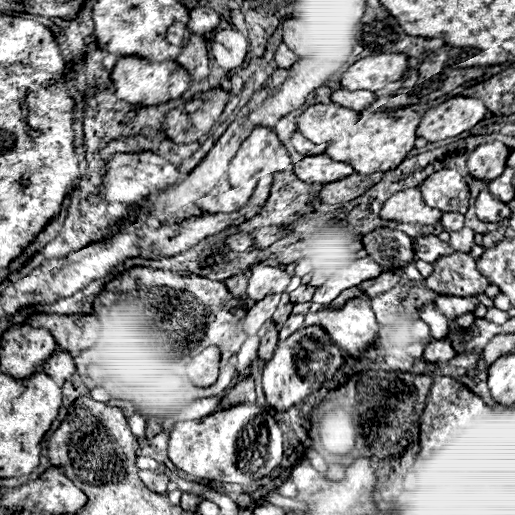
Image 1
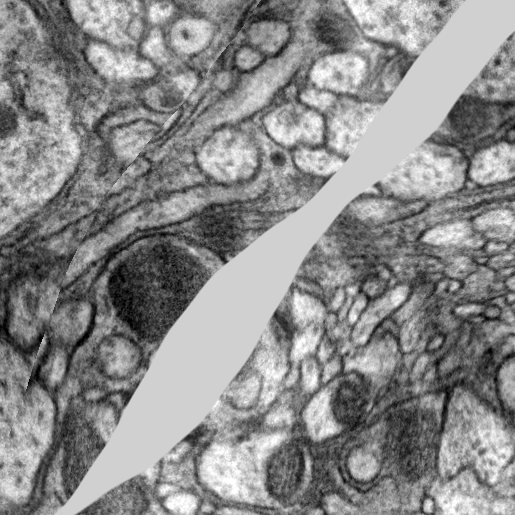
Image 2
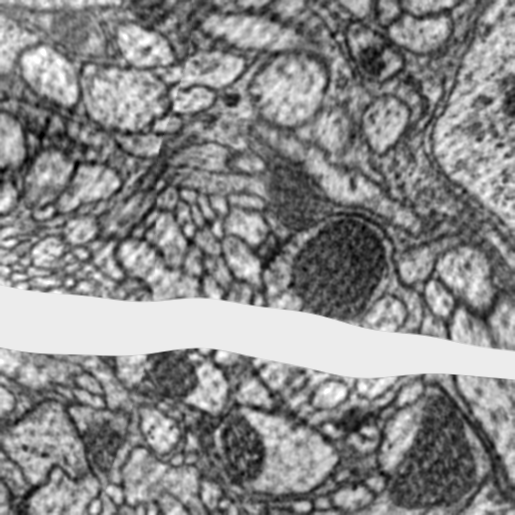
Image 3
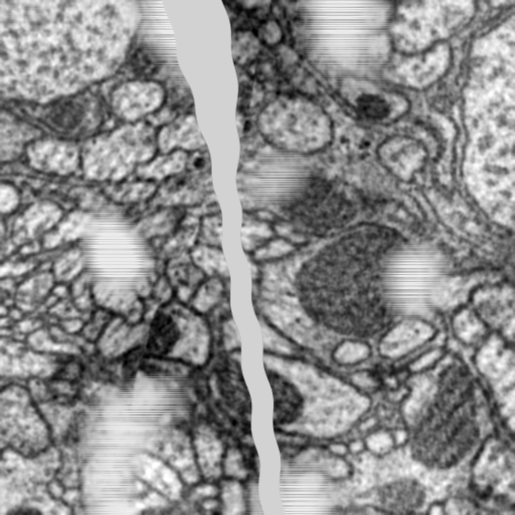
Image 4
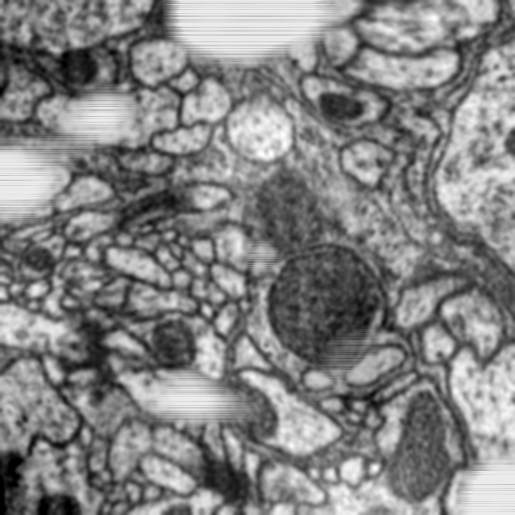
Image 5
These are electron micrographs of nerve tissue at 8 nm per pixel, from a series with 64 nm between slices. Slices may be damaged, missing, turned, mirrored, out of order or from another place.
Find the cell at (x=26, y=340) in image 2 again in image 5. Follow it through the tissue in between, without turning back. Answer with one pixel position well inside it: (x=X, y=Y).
(x=474, y=317)

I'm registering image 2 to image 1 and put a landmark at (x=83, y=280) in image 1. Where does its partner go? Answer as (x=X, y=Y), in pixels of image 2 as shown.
(x=85, y=267)

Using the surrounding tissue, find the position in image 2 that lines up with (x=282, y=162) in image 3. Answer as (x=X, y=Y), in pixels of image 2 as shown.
(x=231, y=206)

